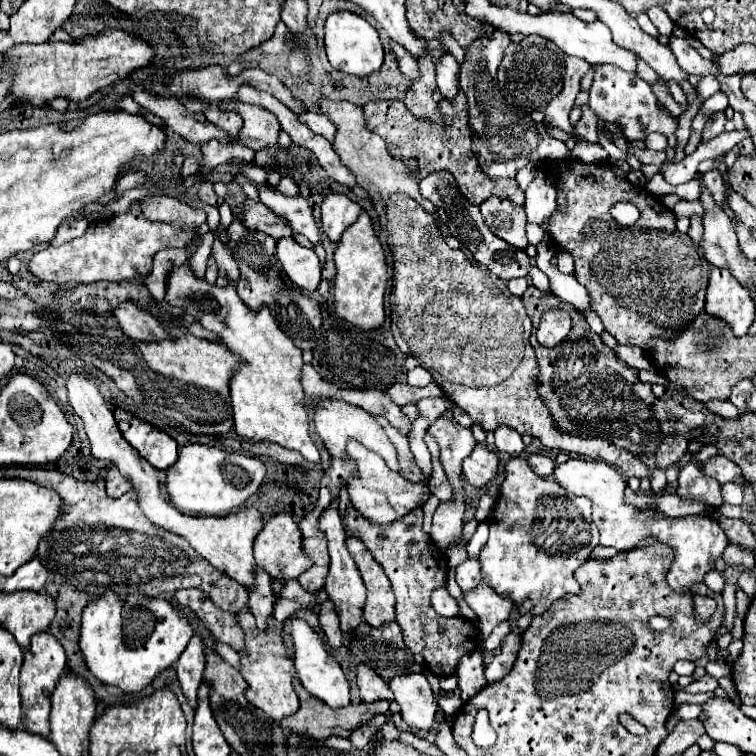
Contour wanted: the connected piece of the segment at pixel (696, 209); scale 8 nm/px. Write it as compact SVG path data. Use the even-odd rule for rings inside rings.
M676 202L676 206L672 208L676 216L700 216L702 218L702 206L700 202Z

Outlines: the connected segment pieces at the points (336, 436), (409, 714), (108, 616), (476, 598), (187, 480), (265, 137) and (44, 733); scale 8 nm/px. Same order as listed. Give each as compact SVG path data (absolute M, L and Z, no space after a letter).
M318 398L316 404L314 404L314 426L316 426L318 436L322 438L322 442L326 444L326 448L328 448L328 452L330 452L332 456L342 456L348 438L354 438L354 440L358 440L362 446L366 446L368 450L372 450L372 452L376 452L378 456L382 456L384 462L386 462L392 470L398 470L396 450L394 450L392 442L390 442L388 436L384 434L382 426L380 426L380 424L372 418L372 414L368 414L366 410L362 410L362 408L354 406L354 404L348 404L348 402L344 402L344 400Z
M402 674L388 680L390 690L394 692L394 700L400 704L402 720L416 730L432 730L434 714L438 704L432 696L432 688L426 676L420 674Z
M104 594L94 598L82 612L80 650L88 670L104 686L116 686L124 694L134 694L170 668L192 636L190 622L164 598L120 598L118 594Z
M480 584L476 590L472 590L472 594L464 594L468 606L476 612L478 620L480 620L480 636L486 640L490 636L490 632L502 622L508 620L514 604L510 598L504 598L500 594L496 594L490 586Z
M188 444L178 450L178 462L168 470L166 488L174 506L184 514L224 516L254 496L264 476L266 468L260 458L208 448L202 444Z
M230 100L220 104L222 112L236 112L242 116L244 126L238 134L238 144L240 146L248 146L252 150L262 150L266 146L276 144L278 140L278 132L280 132L280 124L276 120L276 116L272 112L268 112L262 106L256 104L244 104L240 100Z
M40 632L40 634L32 636L30 650L24 654L24 664L20 670L20 698L22 698L24 730L38 734L42 738L50 736L50 722L48 722L50 698L52 698L52 692L54 692L64 668L66 668L66 654L64 654L64 648L60 646L60 642L56 642L56 638L52 638L52 634L48 634L48 632Z

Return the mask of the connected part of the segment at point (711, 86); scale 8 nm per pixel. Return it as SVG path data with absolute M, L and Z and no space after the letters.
M706 76L706 78L702 78L702 82L698 84L696 94L700 94L700 96L706 100L706 98L710 98L712 94L716 94L718 90L720 90L718 78L716 78L716 76Z

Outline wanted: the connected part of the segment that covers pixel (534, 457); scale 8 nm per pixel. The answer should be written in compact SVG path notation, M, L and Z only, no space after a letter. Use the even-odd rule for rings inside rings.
M528 454L526 460L528 460L530 468L540 476L550 476L554 470L554 462L544 454Z

